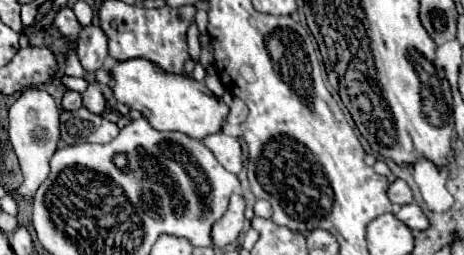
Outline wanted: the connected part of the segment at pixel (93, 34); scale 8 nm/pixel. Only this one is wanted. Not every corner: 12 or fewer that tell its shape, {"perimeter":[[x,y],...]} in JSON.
{"perimeter":[[99,25],[83,27],[77,57],[85,71],[105,65],[107,35]]}

